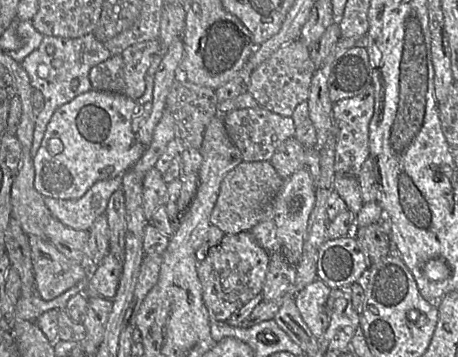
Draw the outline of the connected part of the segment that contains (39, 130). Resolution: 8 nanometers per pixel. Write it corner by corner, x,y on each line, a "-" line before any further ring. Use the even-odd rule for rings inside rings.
90,33
72,39
45,36
38,48
22,60
21,65
29,76
31,86
34,90
39,90
44,97
44,104
36,114
34,121
31,156
34,156
39,149
47,124
53,113
62,105
72,101
76,96
91,91
90,70
112,56
110,51
-
39,65
45,65
48,68
46,78
38,76

